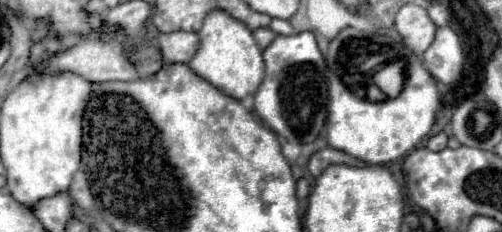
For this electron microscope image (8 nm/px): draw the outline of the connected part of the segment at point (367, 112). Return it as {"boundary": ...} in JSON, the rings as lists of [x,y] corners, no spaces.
{"boundary":[[[410,52],[406,54],[406,60],[408,60],[406,66],[408,74],[404,90],[396,98],[388,98],[384,102],[370,102],[360,98],[346,100],[348,86],[342,82],[342,78],[338,78],[338,74],[334,74],[334,70],[330,72],[328,76],[330,116],[326,120],[328,146],[342,150],[368,164],[388,164],[414,150],[416,144],[420,144],[420,140],[430,134],[436,122],[436,112],[442,102],[440,92],[430,72],[422,66],[420,56]]]}

